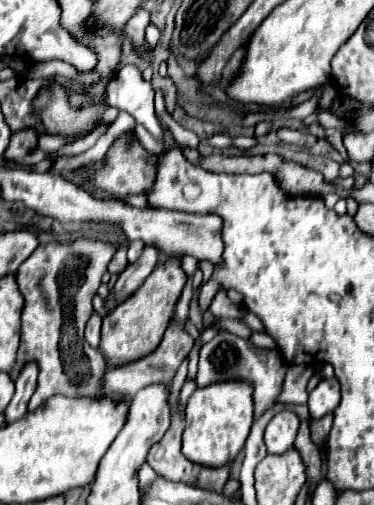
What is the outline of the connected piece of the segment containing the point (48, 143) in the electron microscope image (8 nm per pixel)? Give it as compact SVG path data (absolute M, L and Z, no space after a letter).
M43 134L38 136L38 146L46 150L46 152L58 150L58 148L64 146L66 142L70 142L70 140L64 138L64 136L58 136L58 134Z

